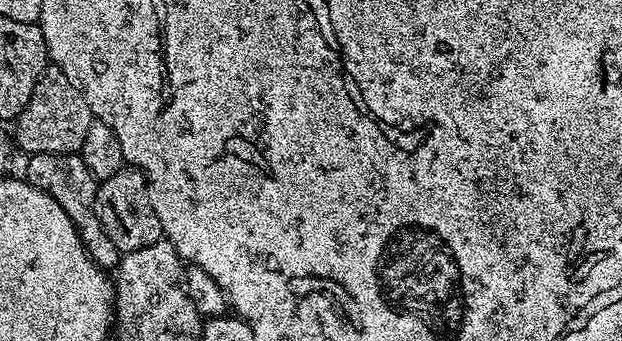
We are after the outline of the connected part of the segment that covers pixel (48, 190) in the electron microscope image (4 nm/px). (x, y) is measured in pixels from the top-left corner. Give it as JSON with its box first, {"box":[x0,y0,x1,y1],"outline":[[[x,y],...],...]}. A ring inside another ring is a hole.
{"box":[24,152,123,270],"outline":[[[72,152],[67,154],[32,154],[26,160],[29,161],[25,164],[24,179],[28,180],[31,186],[43,190],[43,194],[55,198],[55,202],[59,202],[59,206],[63,206],[63,214],[67,214],[67,218],[71,218],[90,260],[104,270],[116,269],[123,254],[117,249],[115,242],[111,242],[111,238],[107,238],[107,234],[99,222],[99,214],[97,213],[99,181],[93,177],[91,170],[87,170],[81,155]]]}

